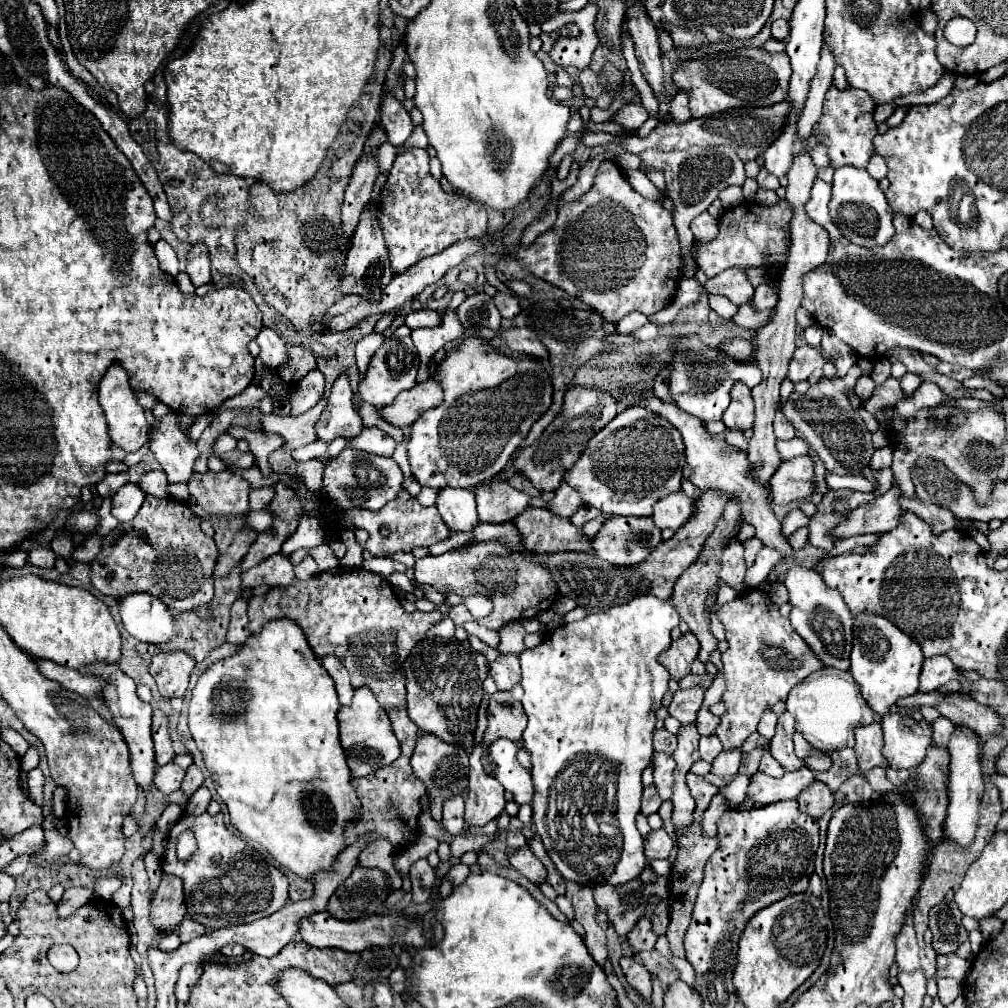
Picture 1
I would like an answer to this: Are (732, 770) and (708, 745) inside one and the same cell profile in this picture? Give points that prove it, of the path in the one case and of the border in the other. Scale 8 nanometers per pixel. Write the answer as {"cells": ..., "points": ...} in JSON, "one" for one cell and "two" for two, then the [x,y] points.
{"cells":"two","points":[[711,764],[714,761],[714,759],[723,751]]}

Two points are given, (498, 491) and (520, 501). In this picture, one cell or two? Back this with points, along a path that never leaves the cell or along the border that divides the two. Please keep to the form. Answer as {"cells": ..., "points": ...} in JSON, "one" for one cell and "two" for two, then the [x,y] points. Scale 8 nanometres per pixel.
{"cells":"one","points":[[516,498]]}

